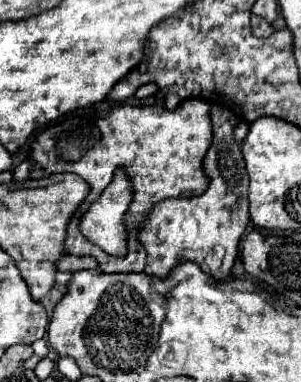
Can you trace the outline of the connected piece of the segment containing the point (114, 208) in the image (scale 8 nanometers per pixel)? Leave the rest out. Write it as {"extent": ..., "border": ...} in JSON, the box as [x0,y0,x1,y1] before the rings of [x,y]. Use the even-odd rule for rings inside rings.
{"extent":[82,166,134,256],"border":[[[118,166],[118,170],[114,172],[114,180],[110,182],[110,186],[102,192],[102,196],[90,206],[90,210],[82,218],[82,222],[96,222],[94,226],[86,228],[86,238],[92,240],[94,244],[98,244],[104,252],[108,252],[112,256],[122,256],[122,251],[127,251],[128,248],[128,232],[125,230],[124,214],[128,212],[132,200],[134,200],[134,188],[132,188],[130,176],[126,174],[126,170],[122,166]]]}

